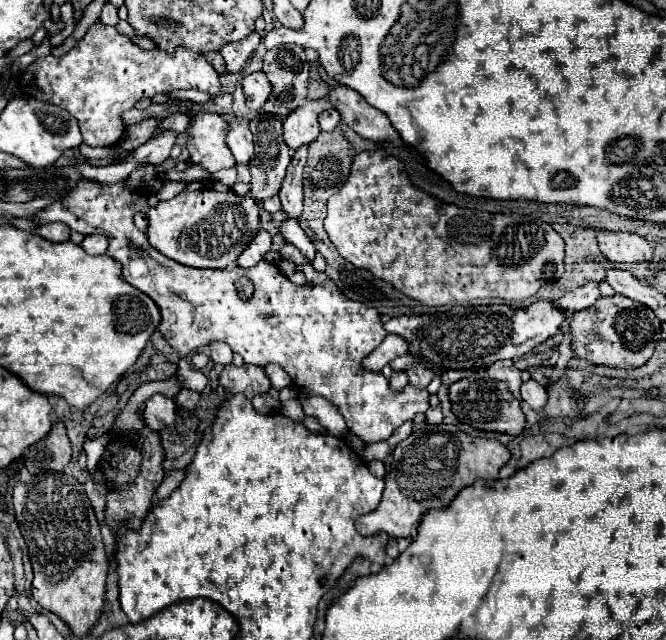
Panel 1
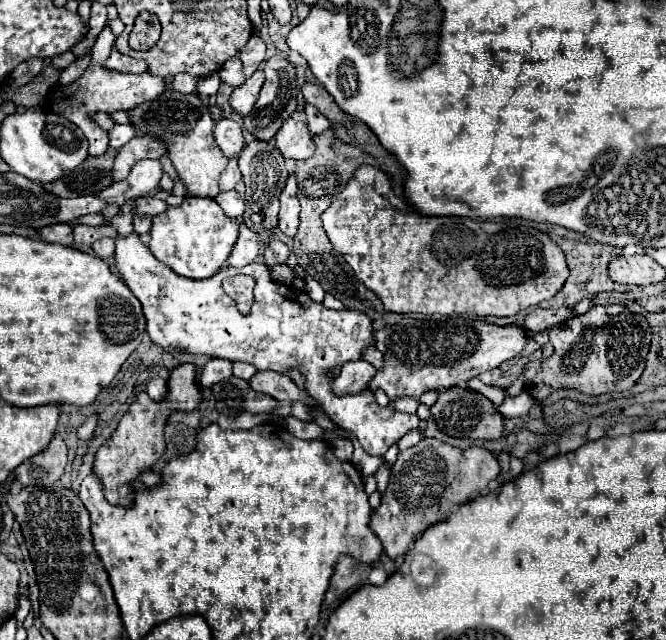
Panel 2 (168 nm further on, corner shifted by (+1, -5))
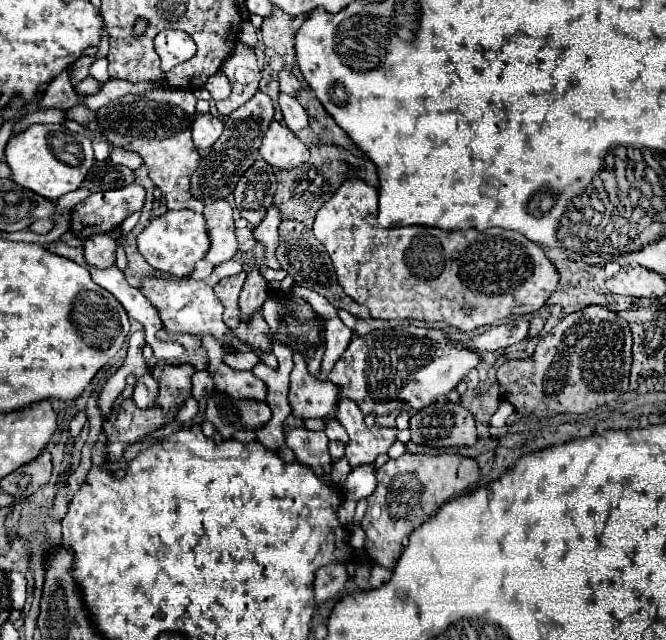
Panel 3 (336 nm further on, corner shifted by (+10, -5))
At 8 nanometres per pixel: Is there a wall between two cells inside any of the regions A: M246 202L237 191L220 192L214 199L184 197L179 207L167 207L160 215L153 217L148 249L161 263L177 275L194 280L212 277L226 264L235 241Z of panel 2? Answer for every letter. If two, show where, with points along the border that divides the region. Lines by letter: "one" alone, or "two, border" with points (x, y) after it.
A: two, border (215, 198), (216, 203), (230, 217), (241, 217)

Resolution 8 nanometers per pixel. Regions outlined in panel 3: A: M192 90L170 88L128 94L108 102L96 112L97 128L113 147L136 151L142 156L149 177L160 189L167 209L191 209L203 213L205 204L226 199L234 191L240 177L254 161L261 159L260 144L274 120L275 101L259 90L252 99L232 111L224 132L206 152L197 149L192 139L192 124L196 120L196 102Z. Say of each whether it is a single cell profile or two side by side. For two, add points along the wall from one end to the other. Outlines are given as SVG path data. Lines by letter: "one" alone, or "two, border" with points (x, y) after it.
A: two, border (202, 152), (196, 168), (190, 175), (189, 189), (205, 203)

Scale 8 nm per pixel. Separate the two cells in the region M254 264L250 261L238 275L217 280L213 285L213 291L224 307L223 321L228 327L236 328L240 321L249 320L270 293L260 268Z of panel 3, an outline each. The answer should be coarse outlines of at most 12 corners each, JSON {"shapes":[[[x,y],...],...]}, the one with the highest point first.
{"shapes":[[[250,261],[239,296],[240,321],[249,320],[270,293]],[[247,272],[217,280],[213,291],[224,307],[223,321],[240,322],[239,296]]]}

